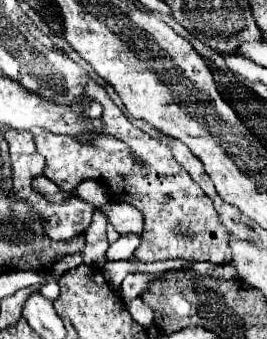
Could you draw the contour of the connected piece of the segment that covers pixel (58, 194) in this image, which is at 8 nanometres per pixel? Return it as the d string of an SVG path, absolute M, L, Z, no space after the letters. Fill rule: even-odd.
M37 177L35 181L33 181L33 185L35 185L35 189L41 193L41 195L45 195L45 197L49 197L51 201L61 201L61 199L65 199L69 193L65 193L65 191L61 191L53 181L49 181L47 177Z

